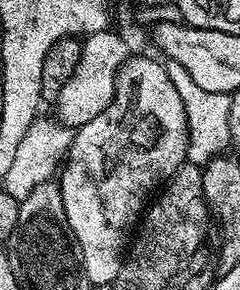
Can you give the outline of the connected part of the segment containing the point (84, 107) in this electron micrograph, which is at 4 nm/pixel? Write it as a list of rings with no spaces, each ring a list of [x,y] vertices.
[[[114,29],[98,31],[86,36],[82,40],[82,45],[81,61],[77,61],[77,69],[73,73],[73,77],[69,77],[69,81],[61,89],[57,100],[59,122],[72,129],[77,129],[81,125],[93,121],[93,117],[97,117],[97,113],[105,113],[105,109],[115,96],[117,73],[129,57],[126,41]]]

